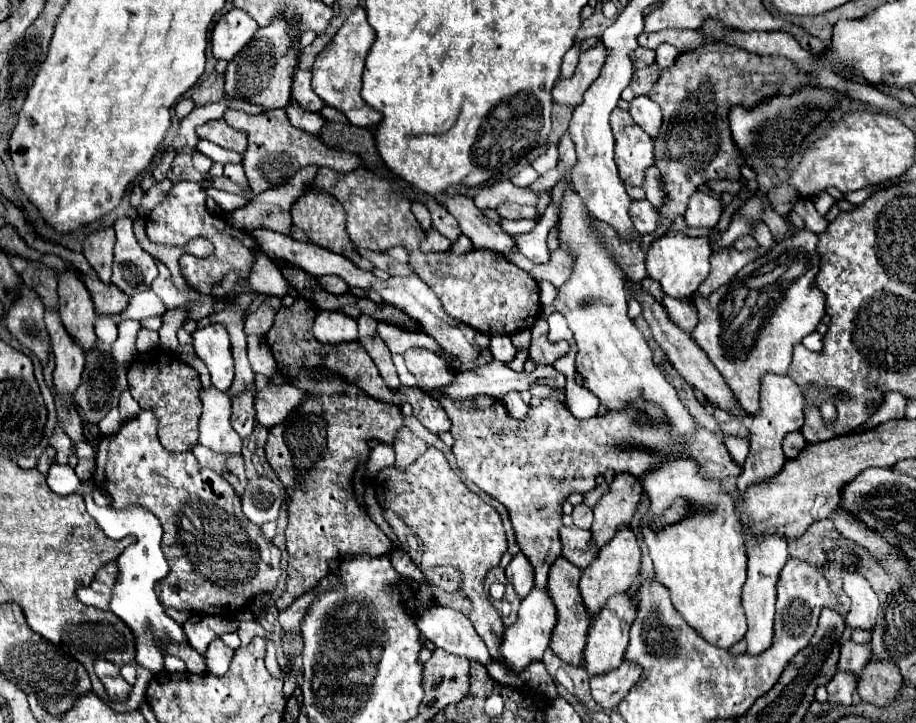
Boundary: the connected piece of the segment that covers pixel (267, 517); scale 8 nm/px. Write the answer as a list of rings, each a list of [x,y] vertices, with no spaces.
[[[256,475],[248,481],[248,489],[242,497],[244,515],[256,523],[264,525],[278,519],[278,511],[284,503],[284,491],[278,481],[268,479],[266,475]]]

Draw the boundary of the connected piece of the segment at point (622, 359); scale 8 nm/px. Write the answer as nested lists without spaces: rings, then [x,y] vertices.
[[[568,187],[560,205],[558,229],[562,247],[568,247],[572,253],[576,253],[576,263],[570,279],[562,287],[558,287],[556,301],[542,308],[542,318],[547,320],[553,312],[562,313],[566,317],[578,345],[576,369],[584,377],[584,387],[598,395],[602,405],[610,409],[636,405],[636,409],[642,409],[646,413],[648,423],[668,423],[672,437],[692,435],[696,427],[692,415],[680,403],[676,389],[654,365],[652,351],[646,339],[626,315],[626,275],[608,255],[592,227],[594,225],[588,209],[574,193],[574,189]]]

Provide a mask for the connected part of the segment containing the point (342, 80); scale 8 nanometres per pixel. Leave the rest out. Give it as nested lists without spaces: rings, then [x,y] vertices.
[[[356,7],[352,15],[344,21],[344,25],[338,29],[334,39],[320,51],[312,67],[312,75],[314,75],[312,89],[318,93],[318,97],[324,99],[326,105],[342,111],[350,119],[350,123],[358,127],[376,127],[382,121],[382,113],[366,105],[360,97],[362,69],[364,69],[364,61],[374,39],[376,39],[376,33],[366,21],[364,7]]]

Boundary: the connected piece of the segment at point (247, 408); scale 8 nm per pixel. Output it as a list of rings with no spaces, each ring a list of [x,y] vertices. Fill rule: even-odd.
[[[252,391],[240,393],[232,397],[232,427],[234,431],[244,439],[254,431],[256,419],[254,419],[254,407],[252,407]]]

